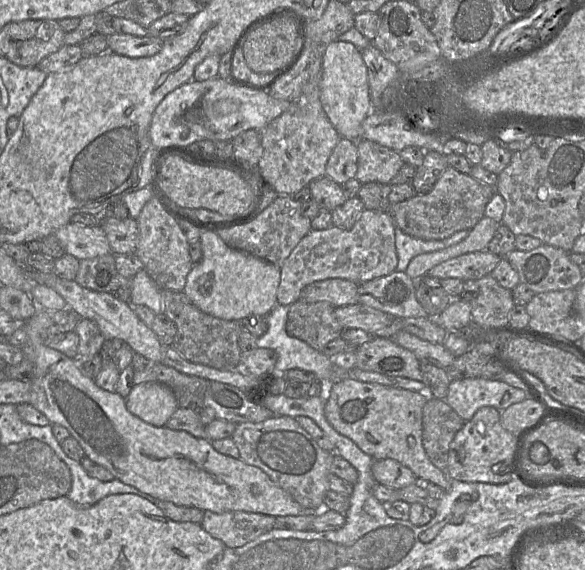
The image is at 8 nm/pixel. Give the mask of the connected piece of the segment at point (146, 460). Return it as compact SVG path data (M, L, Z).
M68 307L57 311L39 309L35 315L22 322L25 342L21 349L25 358L29 359L34 366L29 404L43 413L51 424L65 427L83 448L86 458L106 468L115 479L124 484L178 506L195 507L203 512L214 513L245 511L274 517L317 516L318 511L303 508L289 493L276 485L263 470L246 464L240 457L235 459L217 452L211 441L196 438L186 431L172 430L166 426L156 427L144 422L128 411L125 399L116 391L103 390L95 384L93 379L87 377L78 361L46 346L47 329L55 324L67 322L71 311L73 310Z

